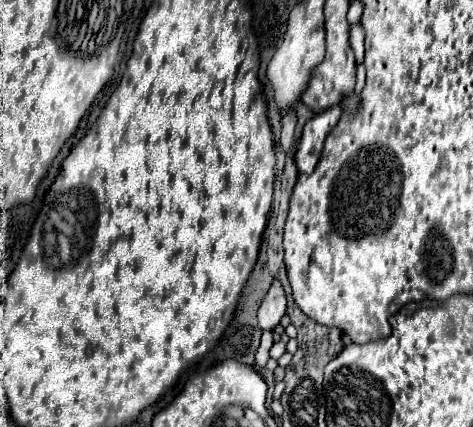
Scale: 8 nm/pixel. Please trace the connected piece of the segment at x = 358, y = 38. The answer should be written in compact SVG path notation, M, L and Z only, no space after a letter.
M360 25L350 27L350 45L352 45L352 51L354 51L354 57L356 57L358 65L362 63L365 55L364 39L365 35L362 33Z

